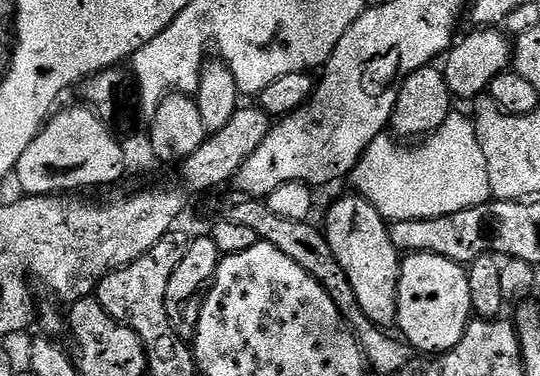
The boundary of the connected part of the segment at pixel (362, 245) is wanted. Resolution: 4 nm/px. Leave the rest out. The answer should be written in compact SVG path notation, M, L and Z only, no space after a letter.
M357 194L344 195L328 207L324 216L325 241L331 246L331 254L335 254L339 266L343 266L343 274L347 274L351 290L355 290L363 314L375 325L392 325L397 319L397 280L401 277L401 260L397 247L389 238L387 222L373 204L368 204Z

